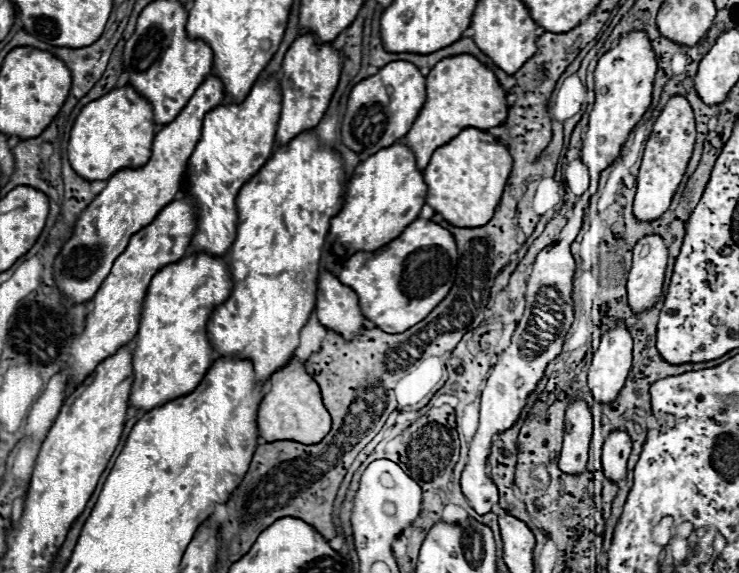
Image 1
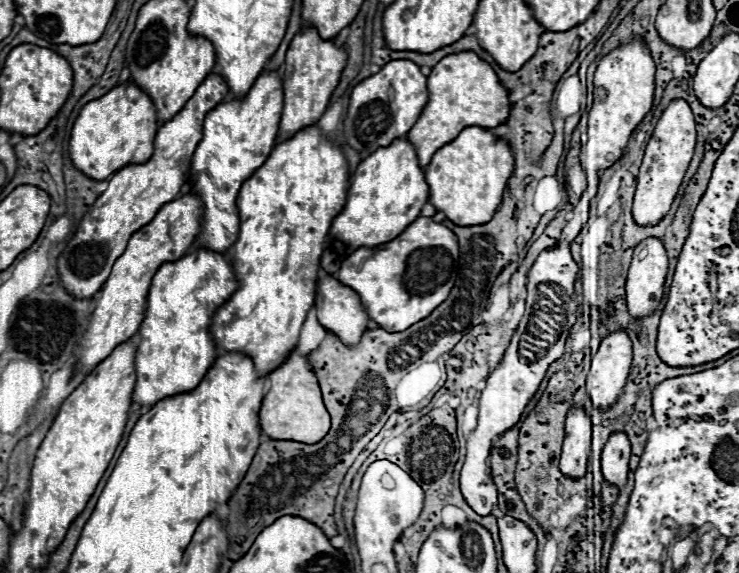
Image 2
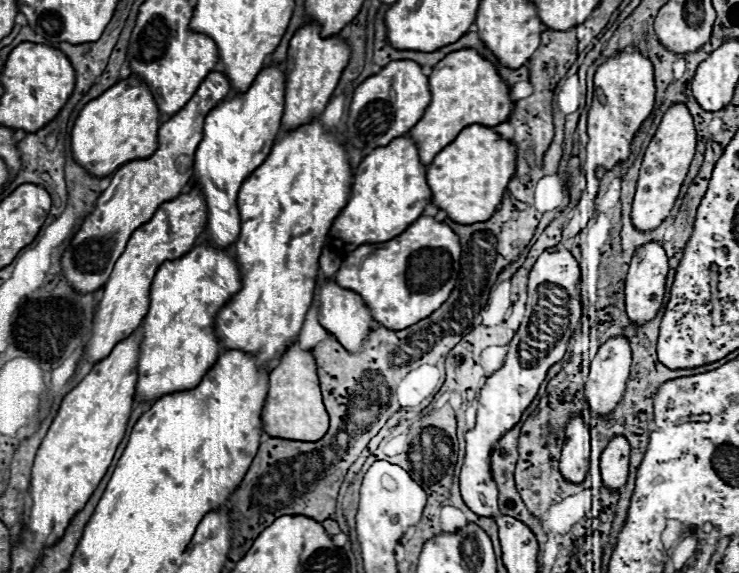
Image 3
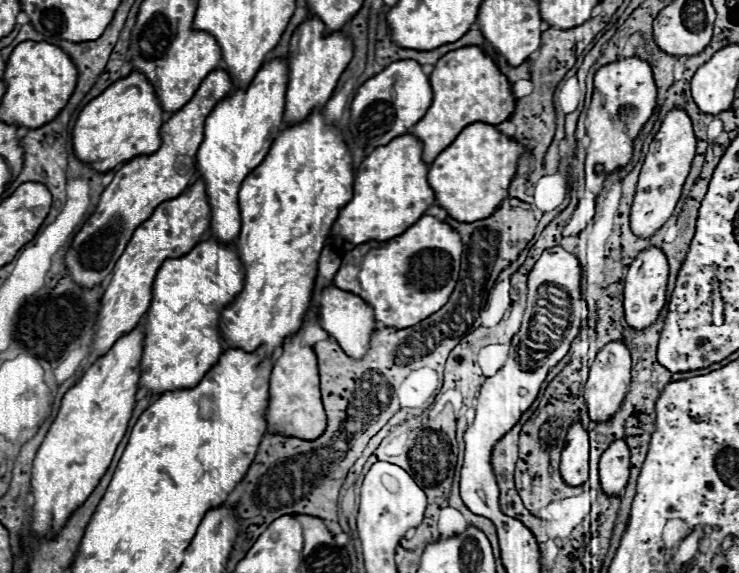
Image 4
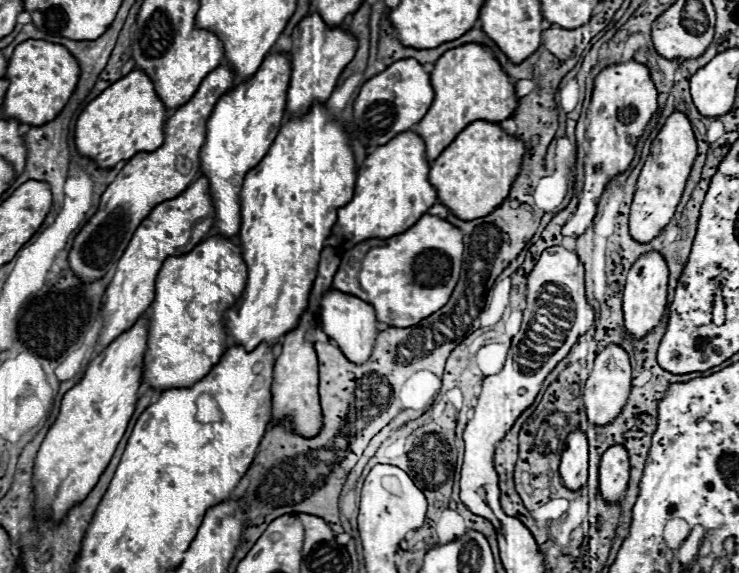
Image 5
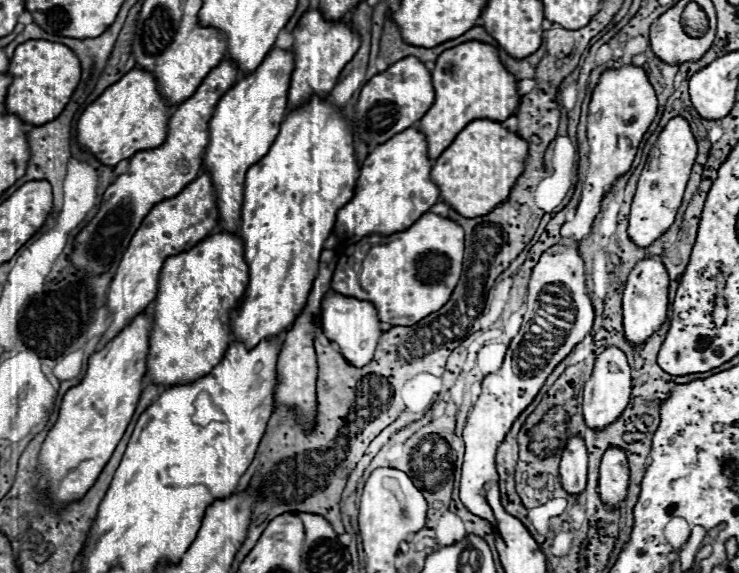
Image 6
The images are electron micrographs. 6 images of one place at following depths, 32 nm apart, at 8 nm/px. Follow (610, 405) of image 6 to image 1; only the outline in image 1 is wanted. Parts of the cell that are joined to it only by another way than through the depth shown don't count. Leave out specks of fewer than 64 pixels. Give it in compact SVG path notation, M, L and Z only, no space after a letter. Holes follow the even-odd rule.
M624 324L602 336L600 348L592 356L588 372L588 388L594 402L610 404L620 394L632 364L632 338Z

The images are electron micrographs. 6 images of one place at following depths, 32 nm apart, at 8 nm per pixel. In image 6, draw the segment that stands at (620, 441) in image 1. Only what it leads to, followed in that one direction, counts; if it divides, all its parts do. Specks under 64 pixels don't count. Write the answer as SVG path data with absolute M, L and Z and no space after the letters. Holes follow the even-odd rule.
M610 448L602 456L598 494L606 508L620 508L628 490L628 460L624 450Z

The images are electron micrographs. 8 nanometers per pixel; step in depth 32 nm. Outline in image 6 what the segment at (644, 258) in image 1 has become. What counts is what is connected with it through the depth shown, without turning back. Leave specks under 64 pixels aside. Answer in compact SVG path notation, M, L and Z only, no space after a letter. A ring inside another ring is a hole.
M646 258L634 266L634 270L628 276L626 288L624 288L624 338L626 342L636 348L648 342L656 330L666 320L668 312L668 274L660 260Z

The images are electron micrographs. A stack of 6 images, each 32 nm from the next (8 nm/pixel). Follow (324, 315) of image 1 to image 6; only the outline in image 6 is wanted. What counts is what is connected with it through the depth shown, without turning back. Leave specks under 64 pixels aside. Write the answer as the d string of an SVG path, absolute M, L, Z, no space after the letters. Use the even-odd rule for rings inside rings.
M332 294L330 298L322 300L322 314L320 314L320 322L322 322L322 330L324 334L338 344L342 356L352 364L352 366L366 366L372 362L378 340L382 336L382 328L380 328L380 320L378 320L378 312L374 308L372 302L364 302L364 300L356 300L350 296L340 296L340 294Z

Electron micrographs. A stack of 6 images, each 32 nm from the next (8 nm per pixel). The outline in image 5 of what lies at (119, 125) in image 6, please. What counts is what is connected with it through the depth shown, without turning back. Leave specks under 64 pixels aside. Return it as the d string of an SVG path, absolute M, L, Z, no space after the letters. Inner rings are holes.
M132 70L110 88L106 88L96 100L92 100L76 120L76 148L82 156L92 158L98 168L112 168L122 160L130 160L138 152L152 152L164 142L166 106L154 90L150 76Z

